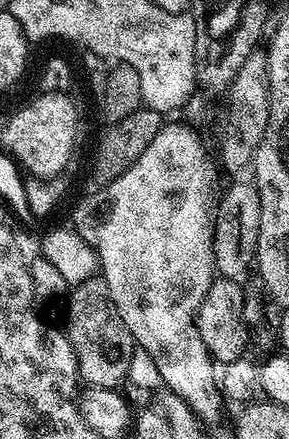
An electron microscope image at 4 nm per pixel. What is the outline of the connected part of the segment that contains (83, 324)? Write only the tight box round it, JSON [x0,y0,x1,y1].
[64,277,135,388]

